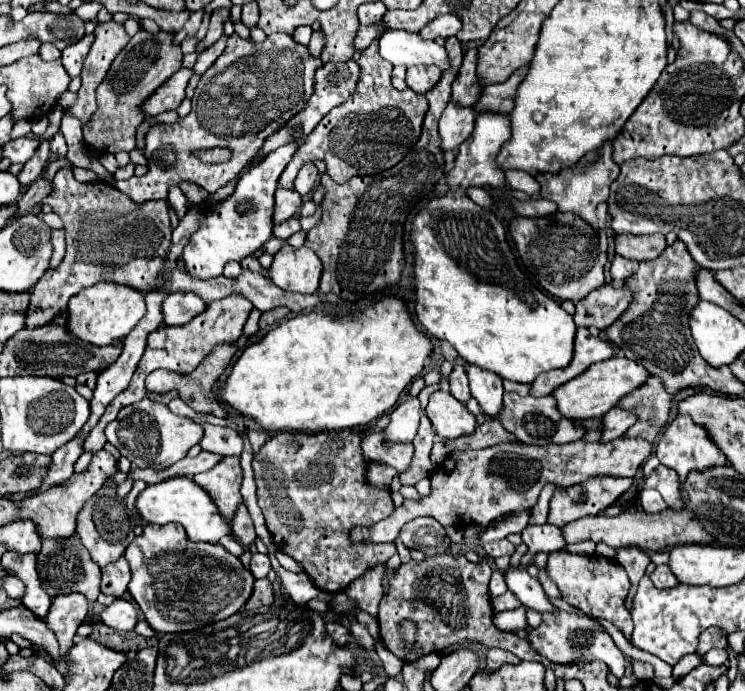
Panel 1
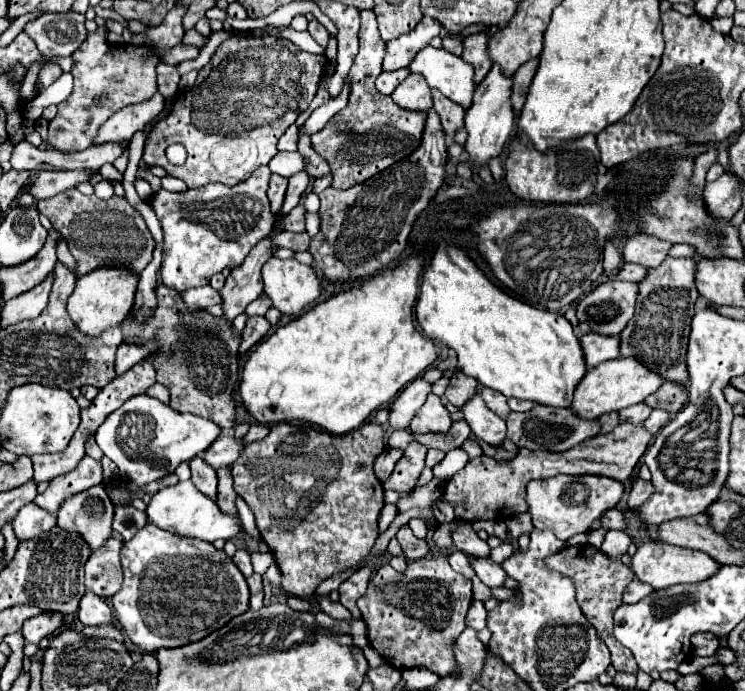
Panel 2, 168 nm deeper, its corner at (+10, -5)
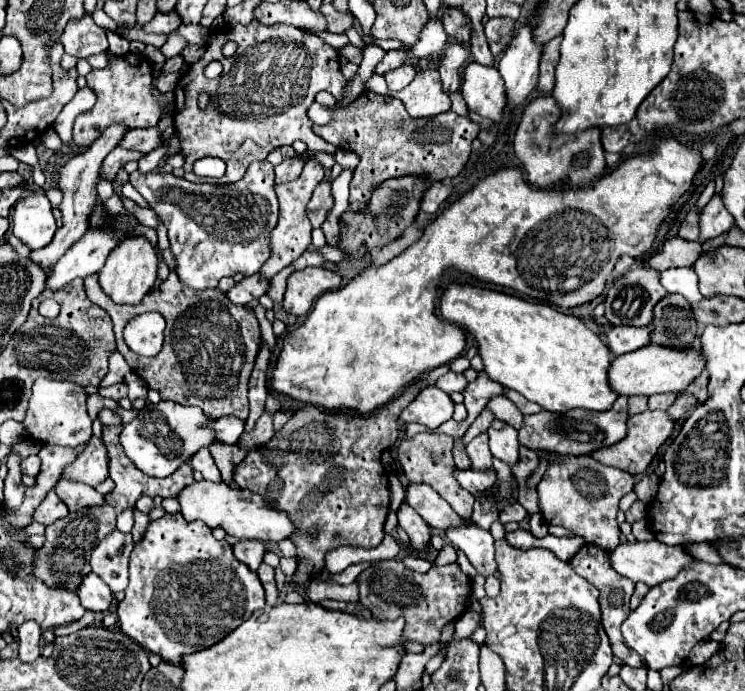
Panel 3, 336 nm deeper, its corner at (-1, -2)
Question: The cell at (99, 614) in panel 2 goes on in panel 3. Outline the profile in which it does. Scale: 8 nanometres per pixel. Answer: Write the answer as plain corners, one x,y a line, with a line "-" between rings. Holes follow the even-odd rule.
95,573
87,575
87,579
83,579
77,595
79,595
83,607
87,611
93,611
95,615
105,613
111,607
111,601
113,601
111,589

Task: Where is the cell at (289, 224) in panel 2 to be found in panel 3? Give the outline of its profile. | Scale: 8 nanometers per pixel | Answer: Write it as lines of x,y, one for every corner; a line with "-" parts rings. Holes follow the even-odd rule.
327,181
319,183
319,187
315,189
309,205
307,205
307,217
311,221
313,227
321,227
321,223
325,221
327,211
333,205
333,197
331,197
331,185

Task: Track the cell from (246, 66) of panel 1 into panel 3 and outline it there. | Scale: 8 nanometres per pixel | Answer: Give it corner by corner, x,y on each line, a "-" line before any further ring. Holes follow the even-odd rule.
251,21
245,27
235,25
227,31
215,33
207,43
203,59
195,63
175,87
177,113
173,121
181,141
179,153
185,157
185,179
199,181
193,173
195,159
219,157
227,163
227,173
213,183
235,183
245,177
253,161
265,161
275,147
291,145
297,139
305,141
309,151
335,153
335,145
319,139
311,131
313,123
307,117
307,109
321,89
339,97
345,83
337,49
301,29
289,25
267,27
259,21
-
229,39
239,45
233,57
225,57
221,53
-
211,61
219,61
223,65
223,73
217,79
207,79
203,75
205,65
-
201,91
211,97
205,109
201,109
197,101

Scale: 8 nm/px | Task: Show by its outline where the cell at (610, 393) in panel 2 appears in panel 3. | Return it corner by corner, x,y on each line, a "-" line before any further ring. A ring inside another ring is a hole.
647,345
639,351
631,351
627,355
621,355
619,359
613,359
609,365
609,385
617,395
633,397
633,395
655,395
655,393
679,393
683,387
687,387
699,373
703,371
705,359
701,357
701,351
689,349
689,351
675,351
665,347

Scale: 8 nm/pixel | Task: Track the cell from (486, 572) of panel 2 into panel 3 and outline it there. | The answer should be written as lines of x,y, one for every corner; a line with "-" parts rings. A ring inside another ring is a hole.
465,525
447,531
449,541
453,547
461,549
471,565
477,569
479,575
495,575
497,563
495,563
495,539
489,531
481,529
479,525

